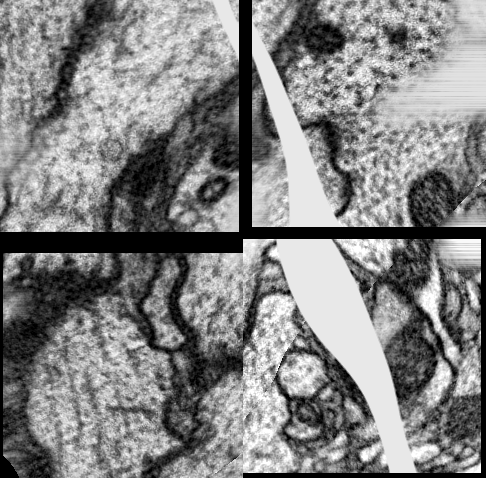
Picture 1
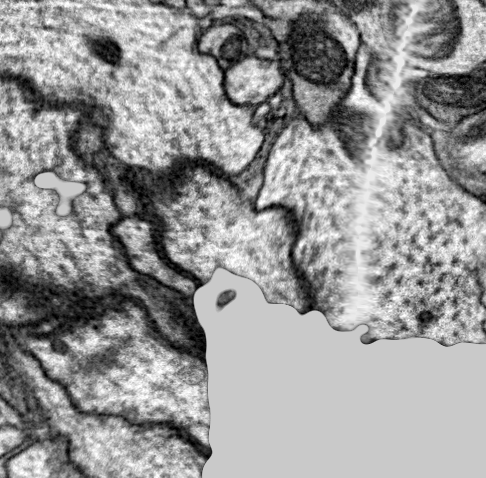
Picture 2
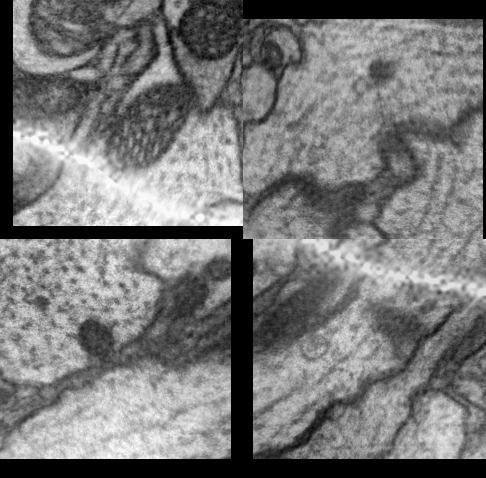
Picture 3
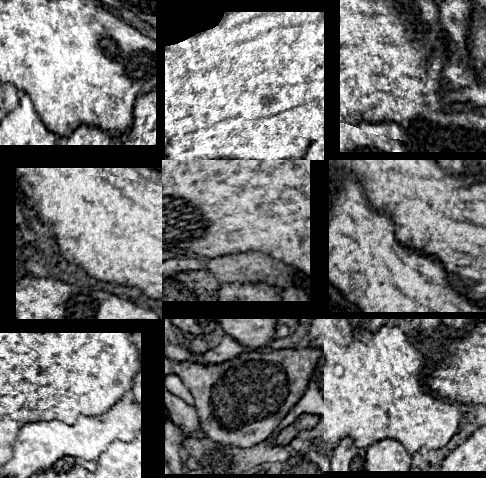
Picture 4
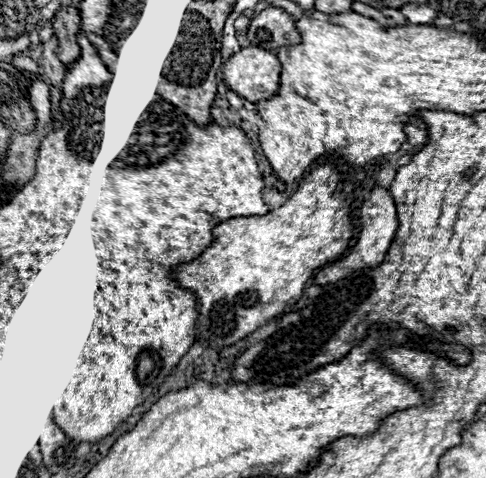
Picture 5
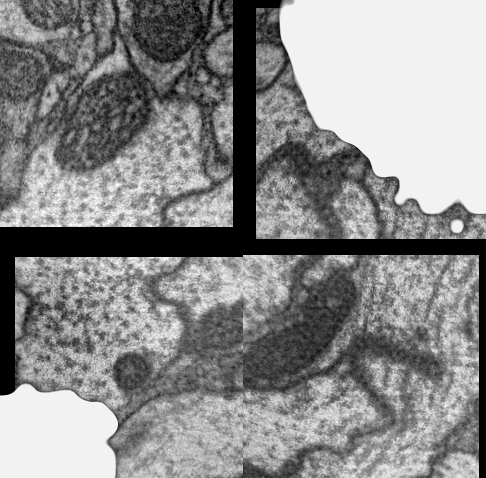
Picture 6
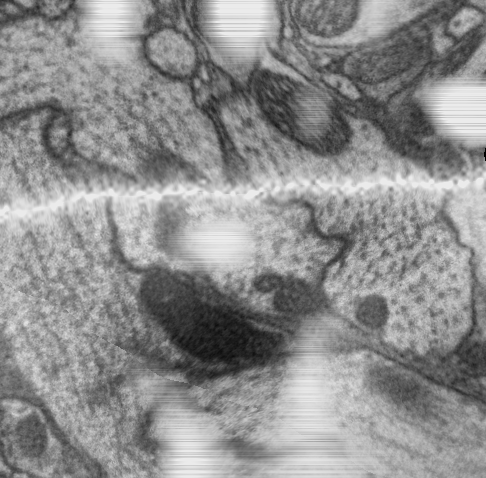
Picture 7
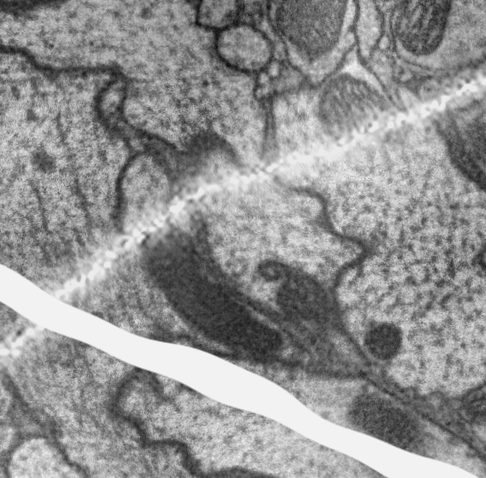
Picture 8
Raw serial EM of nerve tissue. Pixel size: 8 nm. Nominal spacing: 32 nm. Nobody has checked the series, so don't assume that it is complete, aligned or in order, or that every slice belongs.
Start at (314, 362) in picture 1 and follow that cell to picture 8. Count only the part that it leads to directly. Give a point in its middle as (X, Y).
(245, 49)

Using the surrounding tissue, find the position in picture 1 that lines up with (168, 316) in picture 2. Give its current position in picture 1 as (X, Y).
(124, 227)

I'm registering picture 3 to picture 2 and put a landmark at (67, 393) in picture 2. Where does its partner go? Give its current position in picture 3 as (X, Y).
(416, 348)

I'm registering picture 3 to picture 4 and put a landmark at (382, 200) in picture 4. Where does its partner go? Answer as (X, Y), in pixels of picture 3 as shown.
(369, 395)

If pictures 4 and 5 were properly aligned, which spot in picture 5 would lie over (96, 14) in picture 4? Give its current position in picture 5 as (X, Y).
(278, 303)

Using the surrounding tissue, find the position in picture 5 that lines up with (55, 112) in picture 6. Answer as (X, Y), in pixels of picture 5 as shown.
(54, 115)

